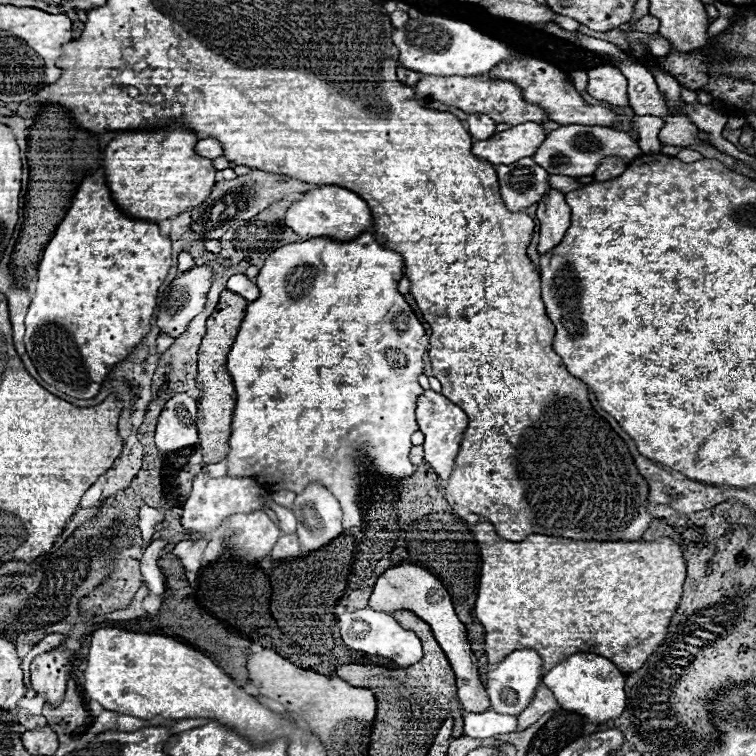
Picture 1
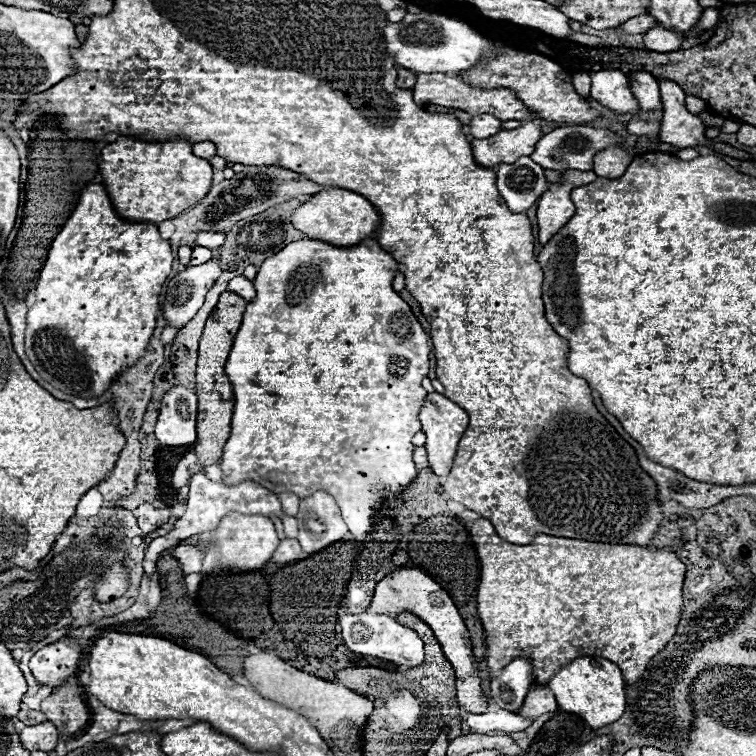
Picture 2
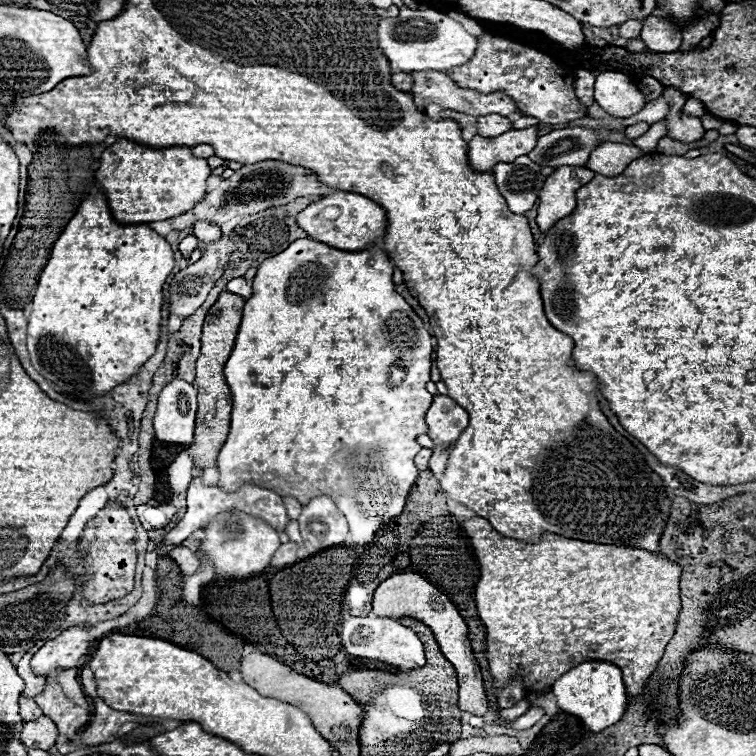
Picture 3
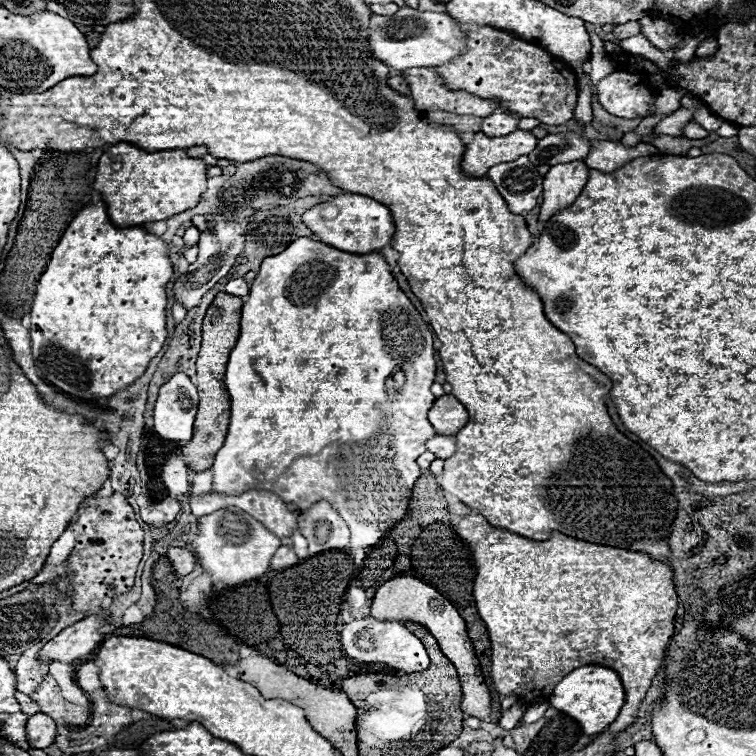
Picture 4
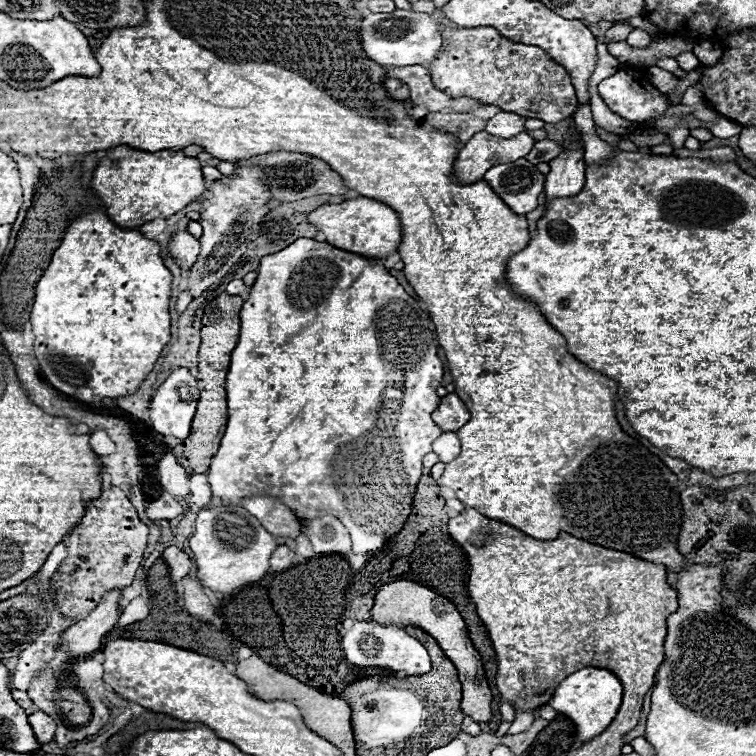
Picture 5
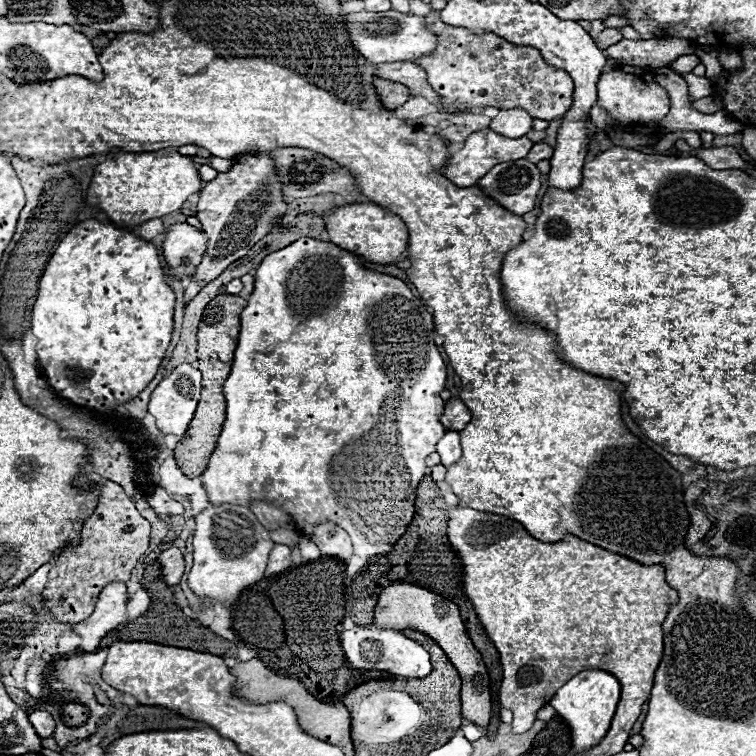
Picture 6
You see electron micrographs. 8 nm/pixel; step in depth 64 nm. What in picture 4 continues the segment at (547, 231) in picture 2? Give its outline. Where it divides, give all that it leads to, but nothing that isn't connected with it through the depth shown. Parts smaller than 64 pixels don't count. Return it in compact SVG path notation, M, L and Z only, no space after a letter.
M566 162L552 166L544 176L544 202L540 210L540 222L546 222L556 210L568 208L582 192L588 180L588 166L584 162Z

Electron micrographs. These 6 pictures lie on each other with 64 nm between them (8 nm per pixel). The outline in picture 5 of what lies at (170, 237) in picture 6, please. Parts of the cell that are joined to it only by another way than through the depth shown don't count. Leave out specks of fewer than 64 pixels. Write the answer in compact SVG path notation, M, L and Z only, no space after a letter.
M178 230L172 234L172 240L166 246L168 254L180 268L190 268L198 260L200 254L200 240L194 238L188 230Z

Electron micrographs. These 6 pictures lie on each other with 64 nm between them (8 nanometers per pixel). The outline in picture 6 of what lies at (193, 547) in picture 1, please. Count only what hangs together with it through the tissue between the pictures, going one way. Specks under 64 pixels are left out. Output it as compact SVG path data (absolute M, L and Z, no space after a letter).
M172 546L172 548L168 548L168 550L164 550L164 552L158 554L158 562L162 566L162 580L168 586L178 584L180 582L180 576L186 570L186 562L182 558L182 552Z

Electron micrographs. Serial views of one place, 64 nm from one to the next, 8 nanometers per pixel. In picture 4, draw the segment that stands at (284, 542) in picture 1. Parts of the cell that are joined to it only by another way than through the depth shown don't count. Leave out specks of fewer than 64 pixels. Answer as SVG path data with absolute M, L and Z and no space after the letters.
M280 546L276 550L276 554L272 556L272 568L274 570L282 570L282 568L290 568L298 562L296 554L294 554L294 548L292 546Z

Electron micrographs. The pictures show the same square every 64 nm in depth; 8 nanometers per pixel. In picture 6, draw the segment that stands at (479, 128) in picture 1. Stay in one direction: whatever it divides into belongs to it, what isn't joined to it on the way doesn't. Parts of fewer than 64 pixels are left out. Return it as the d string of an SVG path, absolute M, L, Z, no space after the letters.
M522 108L500 110L500 114L490 122L490 130L508 138L522 138L532 130L532 118Z

